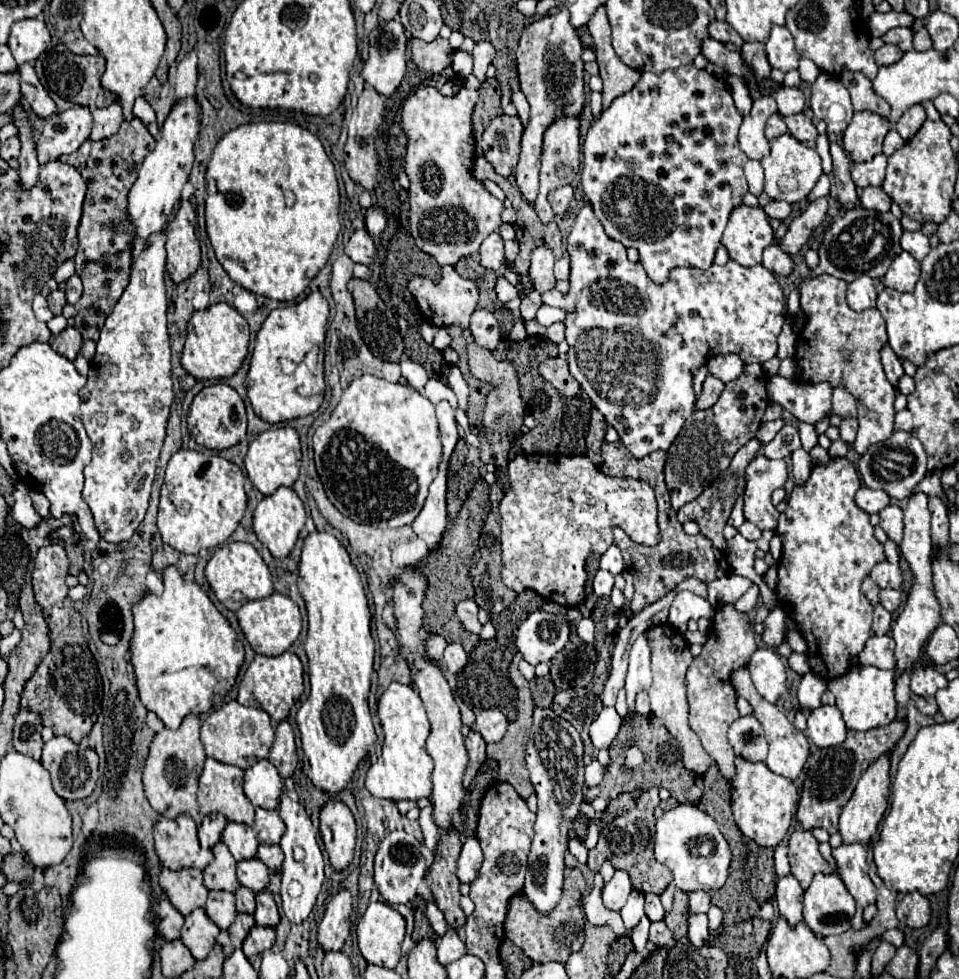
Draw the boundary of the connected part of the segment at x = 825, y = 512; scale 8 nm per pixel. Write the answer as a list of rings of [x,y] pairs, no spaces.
[[[832,459],[826,467],[816,465],[804,487],[796,487],[788,497],[784,513],[780,513],[776,535],[782,541],[782,559],[778,561],[778,585],[776,599],[780,609],[794,621],[798,631],[808,643],[806,657],[812,673],[824,681],[842,677],[852,669],[852,661],[858,659],[872,631],[872,603],[862,593],[862,579],[872,571],[876,563],[884,559],[882,543],[874,537],[874,527],[868,515],[854,503],[854,493],[860,489],[860,477],[848,459]]]

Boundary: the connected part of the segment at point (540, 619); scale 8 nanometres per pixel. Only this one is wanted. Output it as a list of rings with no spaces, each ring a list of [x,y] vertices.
[[[564,607],[562,613],[534,611],[520,623],[516,633],[516,647],[532,665],[550,661],[570,639],[572,619],[568,613],[580,613],[578,607]]]

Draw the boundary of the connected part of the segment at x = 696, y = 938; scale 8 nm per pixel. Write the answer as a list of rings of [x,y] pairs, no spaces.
[[[690,917],[688,919],[690,929],[688,929],[688,939],[692,941],[694,947],[700,947],[708,941],[708,919],[706,917]]]

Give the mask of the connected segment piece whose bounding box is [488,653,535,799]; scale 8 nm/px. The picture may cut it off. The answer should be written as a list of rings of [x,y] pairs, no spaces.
[[[516,653],[514,659],[512,659],[512,663],[510,663],[512,665],[510,679],[512,679],[516,691],[518,691],[518,719],[508,725],[506,735],[498,743],[488,745],[488,757],[494,759],[494,761],[498,761],[498,765],[500,765],[498,767],[498,781],[508,781],[522,799],[528,799],[534,793],[534,789],[532,789],[530,775],[528,775],[528,769],[526,769],[526,763],[524,763],[524,751],[526,751],[526,743],[528,743],[528,731],[532,727],[532,711],[534,711],[535,705],[531,696],[529,681],[526,681],[522,677],[522,673],[518,671],[518,661],[520,659],[522,659],[522,655]]]

